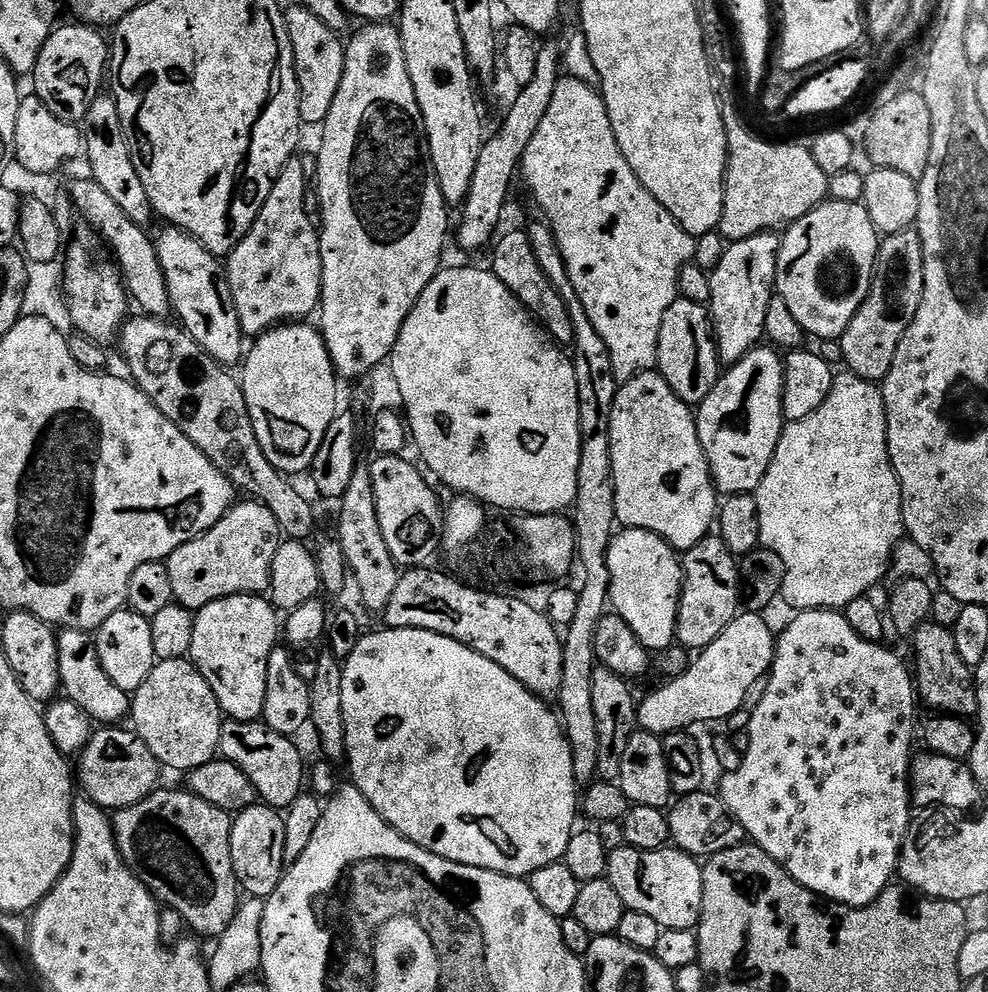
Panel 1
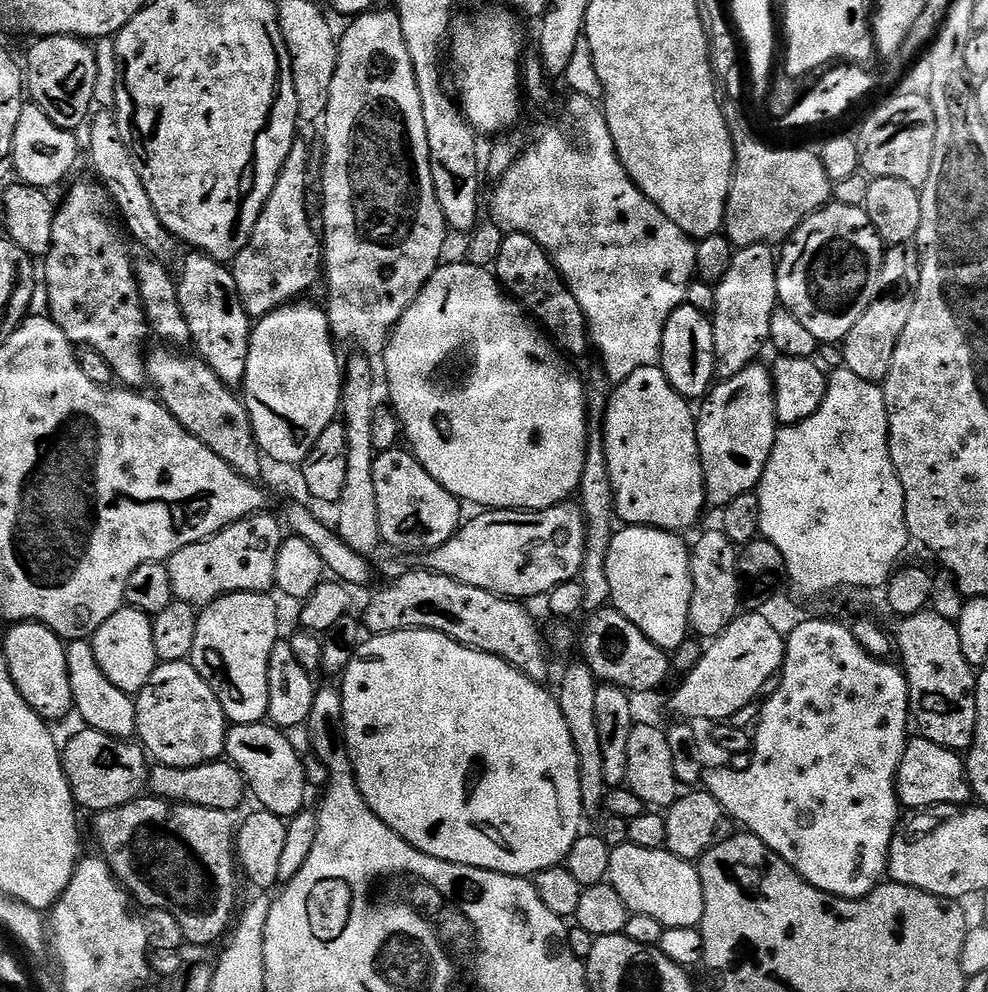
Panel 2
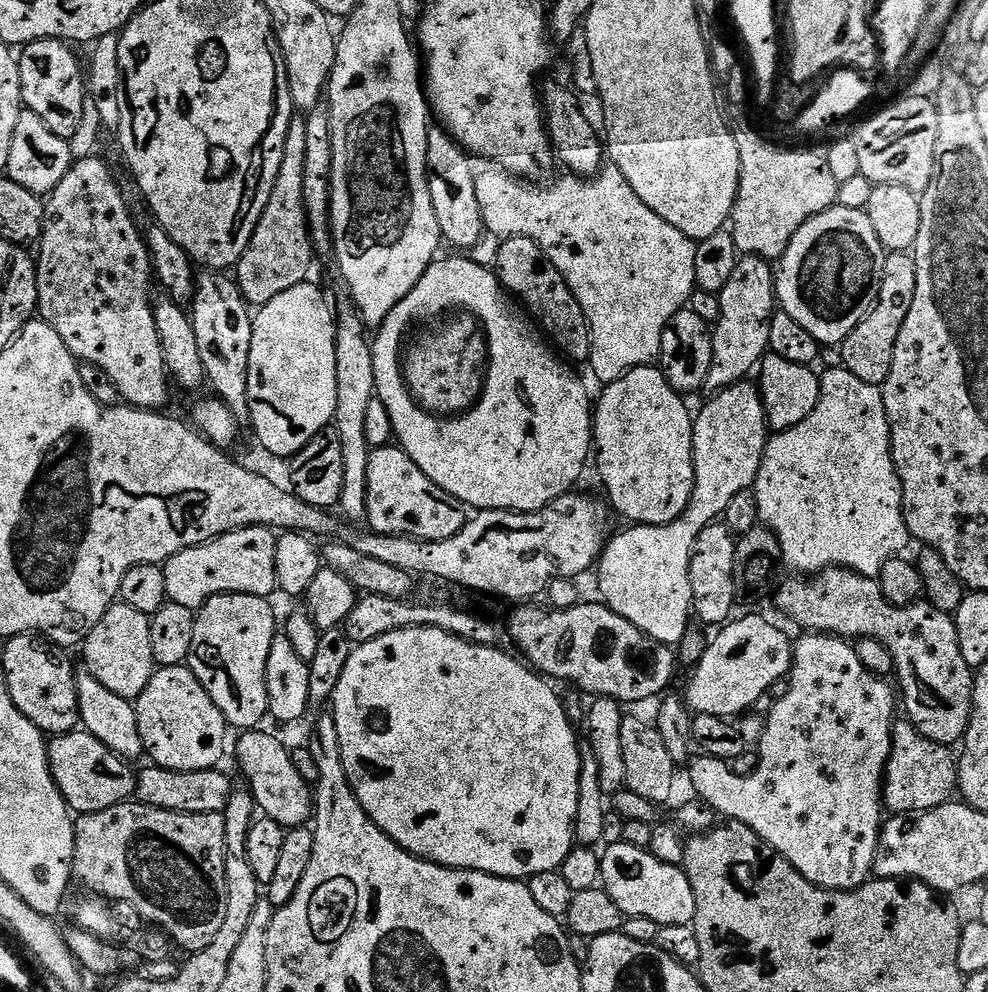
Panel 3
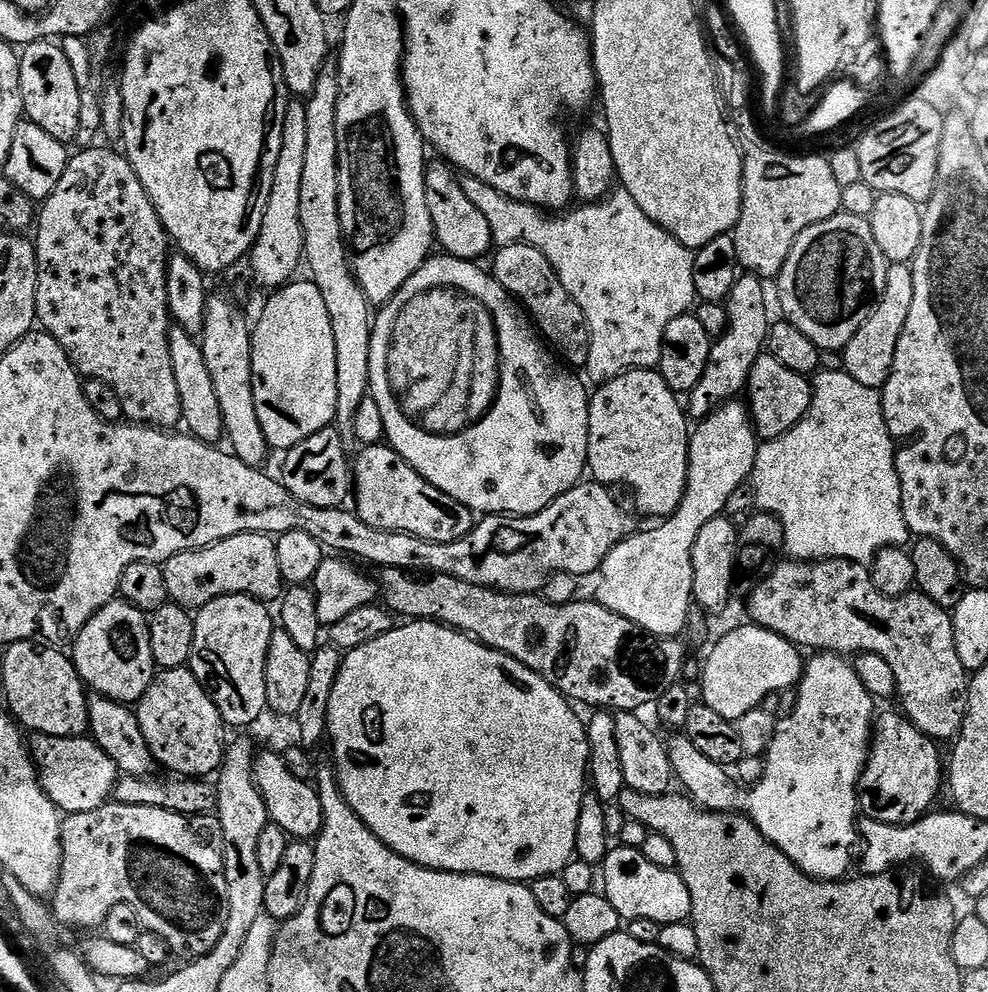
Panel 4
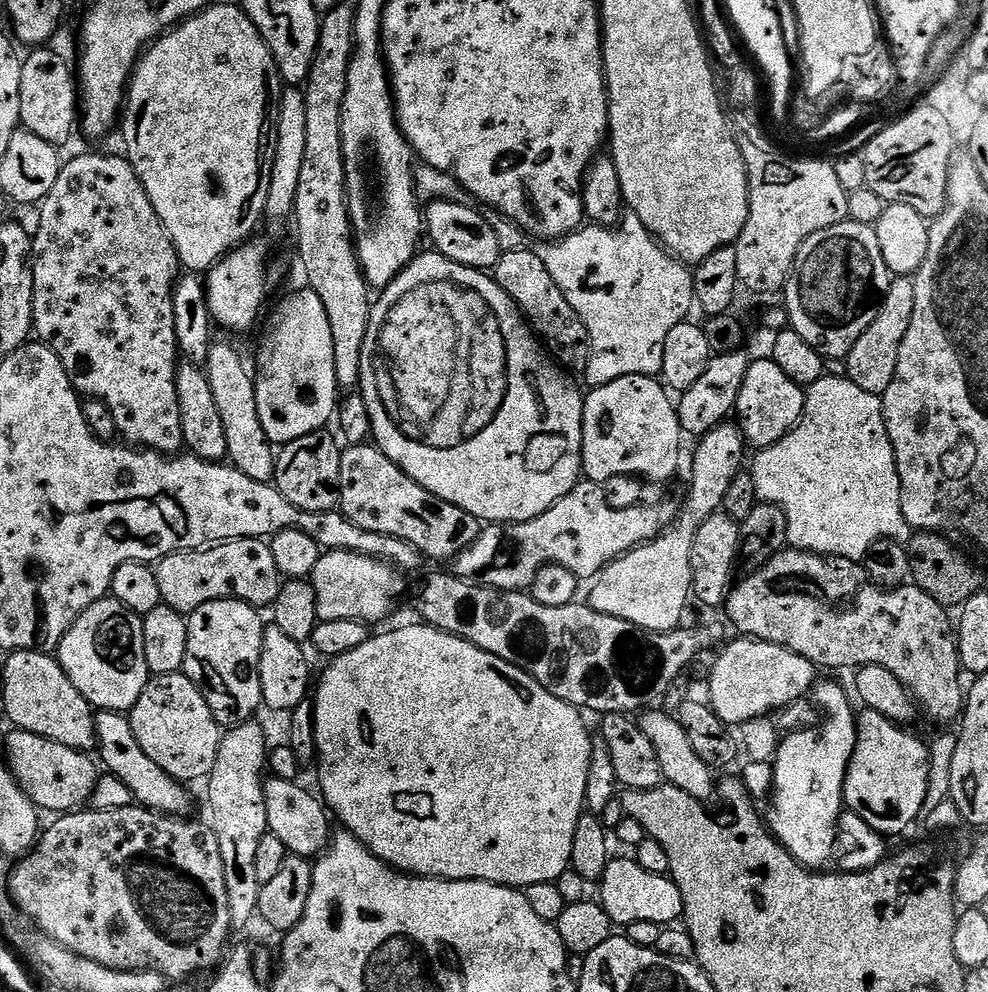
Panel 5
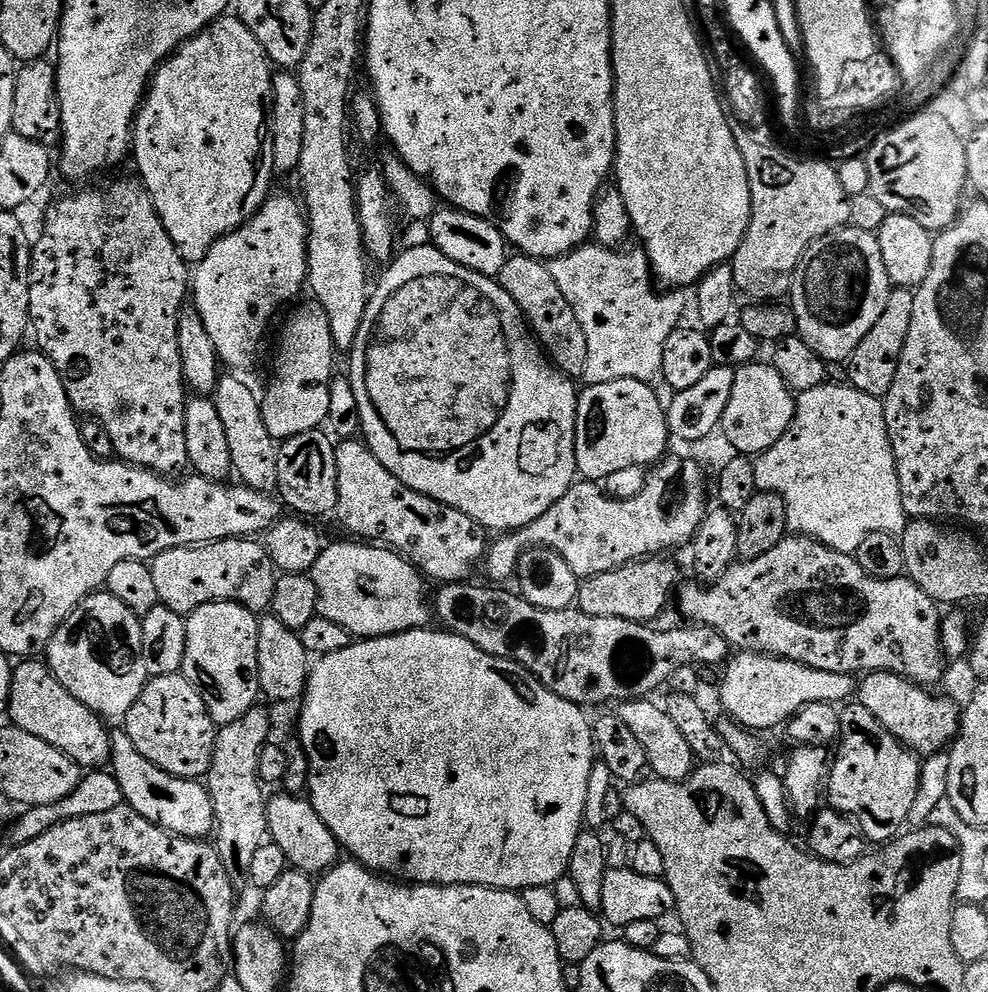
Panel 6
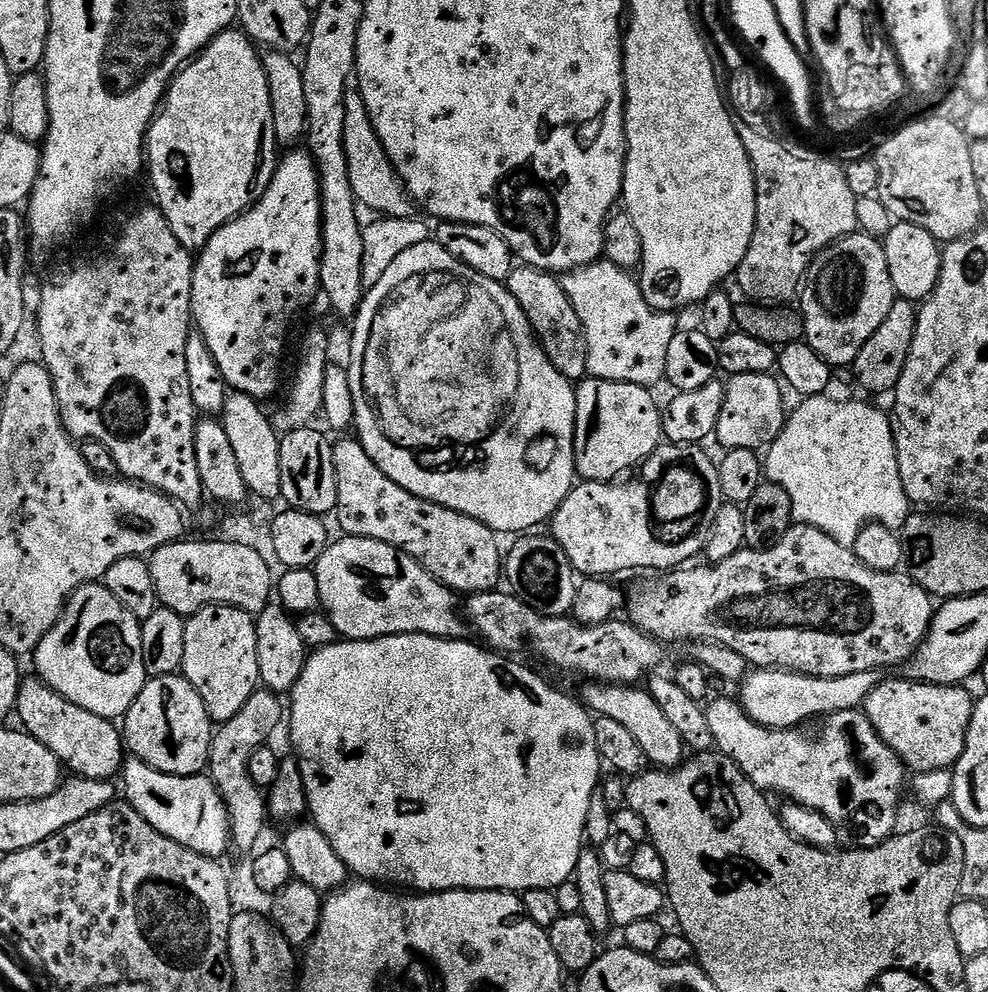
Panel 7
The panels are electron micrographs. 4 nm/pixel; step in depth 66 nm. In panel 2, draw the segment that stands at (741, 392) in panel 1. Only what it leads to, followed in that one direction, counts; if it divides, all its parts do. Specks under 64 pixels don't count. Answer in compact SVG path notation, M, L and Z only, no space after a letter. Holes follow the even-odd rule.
M754 363L734 374L734 378L720 380L699 405L701 408L698 408L696 441L704 467L706 500L716 510L723 510L730 502L734 502L734 498L759 489L770 450L774 450L778 421L772 374L762 364Z

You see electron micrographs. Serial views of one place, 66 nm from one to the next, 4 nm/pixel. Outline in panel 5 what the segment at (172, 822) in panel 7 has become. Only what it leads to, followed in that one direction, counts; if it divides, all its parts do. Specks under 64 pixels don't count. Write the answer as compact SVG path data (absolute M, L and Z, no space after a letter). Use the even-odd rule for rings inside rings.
M103 710L96 712L96 743L101 756L99 759L102 764L104 759L104 764L108 767L105 769L111 775L122 778L126 786L130 786L137 805L161 814L171 814L177 818L187 813L184 812L188 808L188 792L184 789L187 787L172 776L167 776L162 766L158 766L158 762L151 760L146 750L142 750L142 746L138 746L138 738L134 738L132 721L125 713Z

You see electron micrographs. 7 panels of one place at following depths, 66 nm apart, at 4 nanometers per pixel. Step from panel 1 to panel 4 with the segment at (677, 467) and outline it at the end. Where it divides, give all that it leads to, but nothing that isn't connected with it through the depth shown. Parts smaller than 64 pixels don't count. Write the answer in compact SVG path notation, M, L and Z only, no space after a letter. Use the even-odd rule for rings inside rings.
M633 368L599 385L588 401L587 471L597 484L625 484L636 495L636 504L648 516L667 518L676 513L688 488L690 420L681 397L673 392L659 371Z

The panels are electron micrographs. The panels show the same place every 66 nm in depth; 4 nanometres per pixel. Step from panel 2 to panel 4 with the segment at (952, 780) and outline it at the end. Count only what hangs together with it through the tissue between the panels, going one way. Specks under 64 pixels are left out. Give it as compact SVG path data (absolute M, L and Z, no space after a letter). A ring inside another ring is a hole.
M881 711L872 725L872 747L864 765L858 808L865 817L887 824L912 824L933 807L940 784L946 780L946 764L940 761L941 745L919 732L899 711Z

